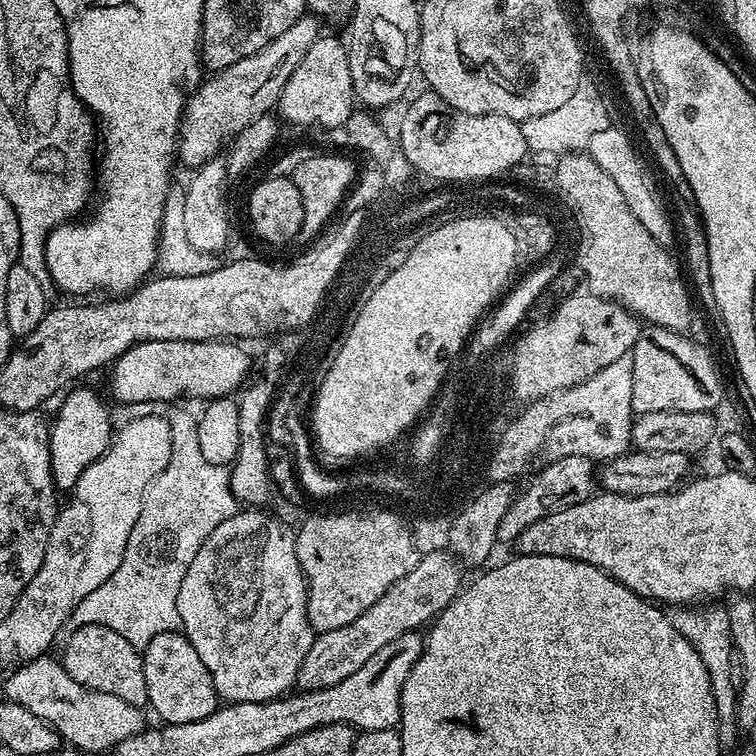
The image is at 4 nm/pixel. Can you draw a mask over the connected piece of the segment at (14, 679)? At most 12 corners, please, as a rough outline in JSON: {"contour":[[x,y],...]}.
{"contour":[[45,654],[3,695],[81,753],[145,731],[145,713],[91,692]]}

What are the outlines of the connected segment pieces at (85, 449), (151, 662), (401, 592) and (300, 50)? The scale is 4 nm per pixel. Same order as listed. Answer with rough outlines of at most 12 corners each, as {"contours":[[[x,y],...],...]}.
{"contours":[[[92,388],[59,401],[48,433],[52,481],[76,487],[114,423]],[[187,636],[142,649],[148,704],[164,724],[218,707],[210,670]],[[447,550],[423,553],[350,626],[321,632],[295,687],[350,678],[461,591]],[[305,14],[258,54],[207,77],[177,140],[190,170],[217,157],[322,32]]]}

